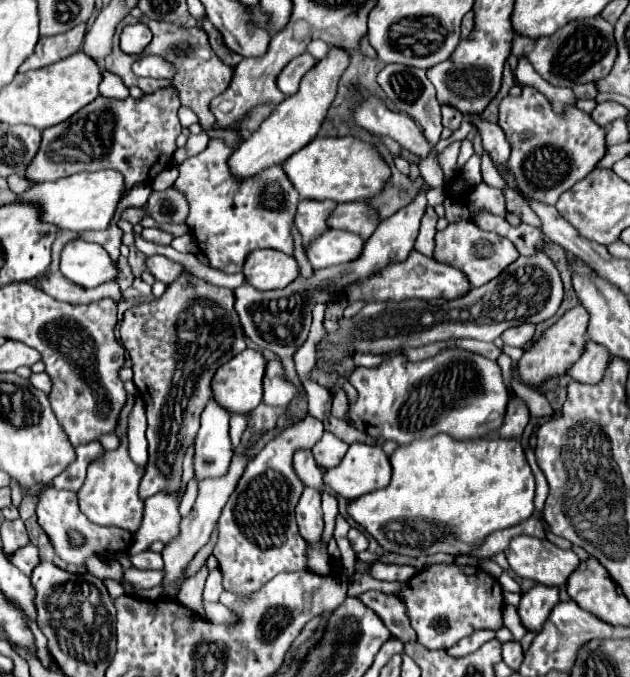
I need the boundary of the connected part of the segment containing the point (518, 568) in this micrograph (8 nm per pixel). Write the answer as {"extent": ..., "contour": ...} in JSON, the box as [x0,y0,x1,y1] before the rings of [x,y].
{"extent":[504,535,580,587],"contour":[[[530,535],[514,537],[504,553],[516,575],[556,587],[566,585],[568,577],[580,565],[580,559],[572,549],[560,549],[548,539]]]}

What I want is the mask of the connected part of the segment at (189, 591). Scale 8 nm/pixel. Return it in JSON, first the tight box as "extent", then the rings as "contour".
{"extent":[178,567,208,617],"contour":[[[202,567],[192,579],[188,579],[180,593],[178,593],[178,599],[182,599],[182,603],[188,603],[188,607],[192,607],[194,613],[198,613],[200,617],[204,617],[204,609],[202,609],[202,601],[200,601],[200,591],[204,589],[204,581],[206,581],[206,575],[208,575],[208,569]]]}

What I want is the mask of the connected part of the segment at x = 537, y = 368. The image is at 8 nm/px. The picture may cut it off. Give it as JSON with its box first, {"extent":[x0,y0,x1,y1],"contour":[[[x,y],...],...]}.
{"extent":[518,303,588,383],"contour":[[[582,303],[568,309],[550,329],[544,331],[544,335],[538,343],[534,343],[530,349],[526,349],[526,353],[518,361],[522,381],[540,383],[546,377],[554,377],[554,375],[562,377],[566,373],[566,369],[580,357],[580,353],[584,349],[586,325],[588,325],[588,311],[582,307]]]}

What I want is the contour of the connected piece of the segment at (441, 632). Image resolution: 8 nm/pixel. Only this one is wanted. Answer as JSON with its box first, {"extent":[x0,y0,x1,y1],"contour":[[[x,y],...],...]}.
{"extent":[348,561,502,649],"contour":[[[356,561],[354,573],[348,585],[348,595],[358,597],[364,591],[382,591],[398,593],[406,603],[412,627],[418,635],[418,643],[428,649],[448,649],[458,643],[462,637],[470,635],[476,629],[500,629],[502,627],[502,589],[500,583],[492,579],[480,567],[470,565],[432,565],[416,573],[406,583],[386,583],[370,575],[370,565],[366,561]]]}

